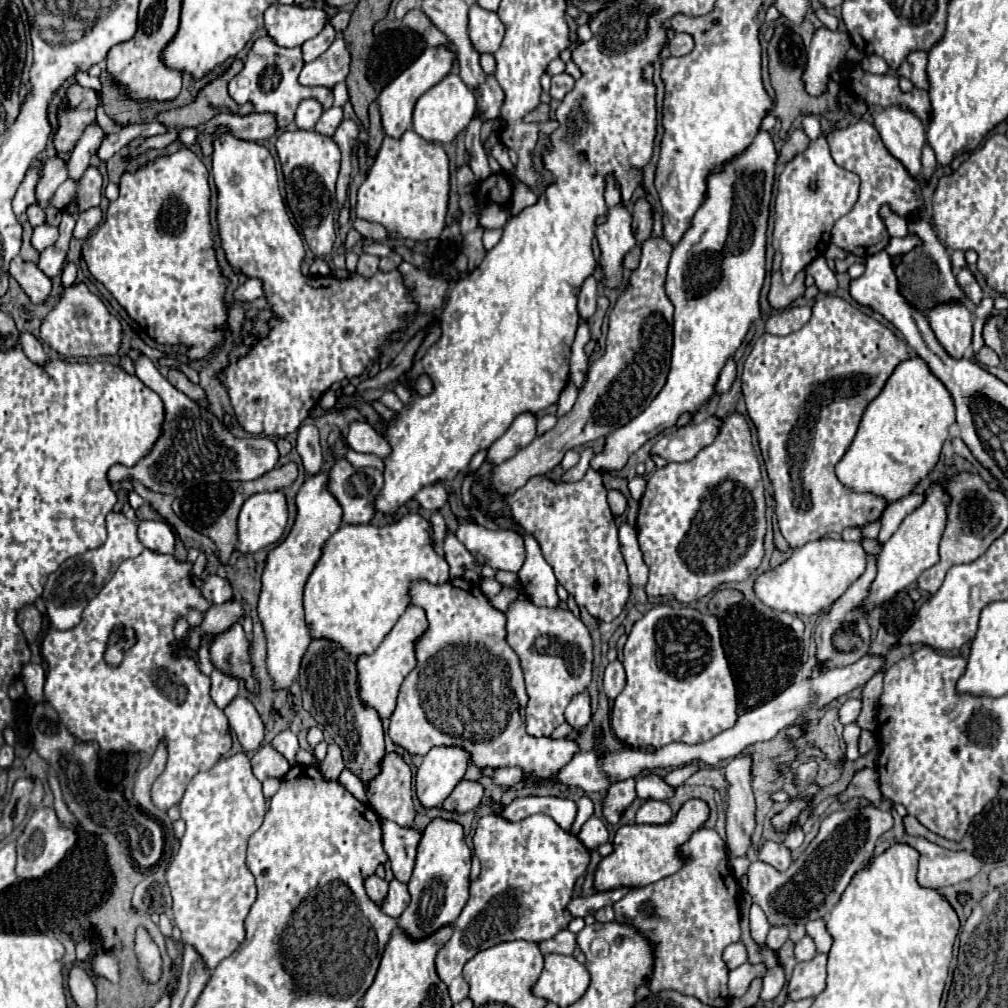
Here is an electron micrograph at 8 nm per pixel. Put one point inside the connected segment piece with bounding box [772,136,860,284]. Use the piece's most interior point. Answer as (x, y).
(804, 219)

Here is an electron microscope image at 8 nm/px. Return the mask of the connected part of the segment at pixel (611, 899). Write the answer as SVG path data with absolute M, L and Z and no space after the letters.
M614 888L614 890L608 890L608 892L594 892L592 896L586 896L586 898L578 898L578 896L576 896L576 898L568 904L568 910L572 912L572 916L586 918L586 916L594 914L596 910L600 910L602 906L618 902L620 898L626 896L628 890L630 890L630 888Z

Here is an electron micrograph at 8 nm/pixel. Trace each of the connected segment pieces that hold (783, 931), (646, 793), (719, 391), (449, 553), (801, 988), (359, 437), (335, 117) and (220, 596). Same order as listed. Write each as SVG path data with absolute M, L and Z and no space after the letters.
M772 926L770 934L766 938L766 944L774 954L778 954L780 948L786 944L786 940L788 940L788 928L786 926Z
M646 774L636 780L636 794L640 800L668 800L676 792L674 786L670 786L664 776L660 774Z
M730 358L730 360L726 362L726 366L722 368L720 376L718 376L716 390L714 390L712 398L714 398L714 396L722 396L722 394L726 394L726 392L732 388L734 380L736 380L736 362L734 362L734 358Z
M446 528L446 540L444 540L444 552L446 552L446 562L450 566L450 578L460 578L464 572L464 566L478 564L478 560L460 544L456 534Z
M818 954L810 962L796 964L788 980L788 998L804 1000L816 998L826 988L826 954Z
M354 422L348 430L346 442L354 452L374 454L382 460L384 460L384 456L390 456L390 452L392 452L392 448L388 448L388 442L384 440L384 436L376 434L376 430L368 422Z
M332 106L332 108L324 110L324 114L322 114L322 116L320 116L320 120L316 122L314 130L316 130L316 132L320 132L320 134L332 136L332 134L336 132L336 128L340 126L340 122L342 122L342 120L344 120L344 116L342 116L342 108Z
M216 574L208 576L208 578L200 584L200 590L202 590L204 598L212 600L214 604L224 604L224 602L236 598L232 584L230 584L226 578L220 578L220 576L216 576Z

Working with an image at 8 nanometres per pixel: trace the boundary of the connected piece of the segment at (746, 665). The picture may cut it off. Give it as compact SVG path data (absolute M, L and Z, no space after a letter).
M734 588L718 590L708 608L720 620L724 652L738 688L738 712L744 714L754 706L760 706L772 700L776 694L784 692L784 688L792 684L800 668L800 648L792 628L754 610L744 594Z

